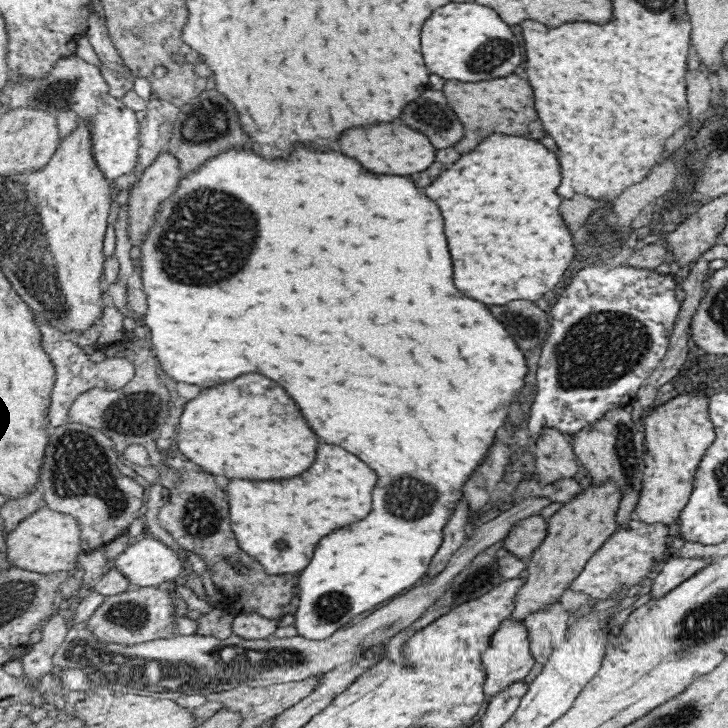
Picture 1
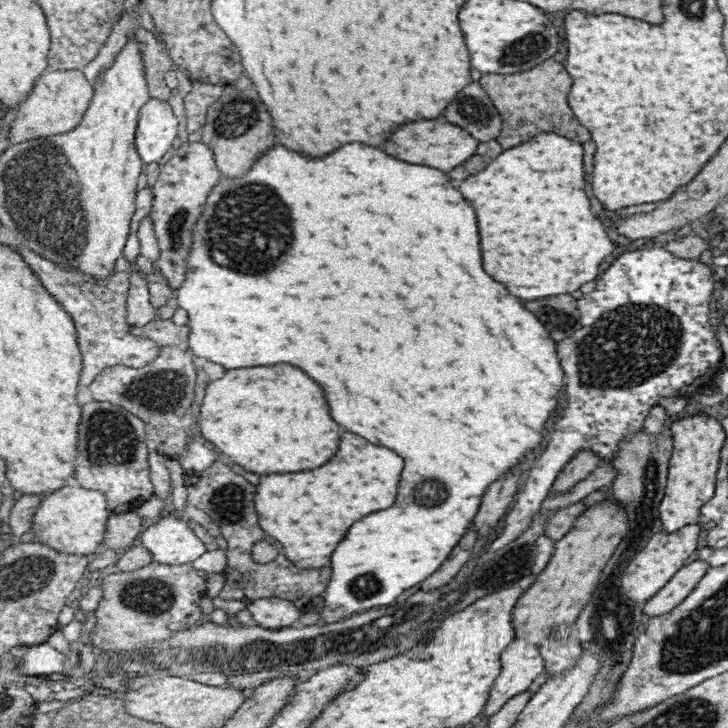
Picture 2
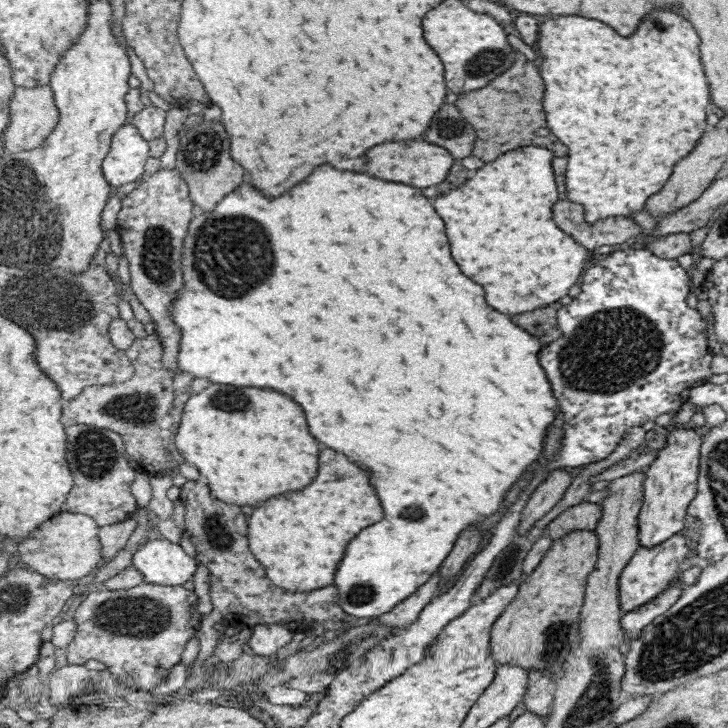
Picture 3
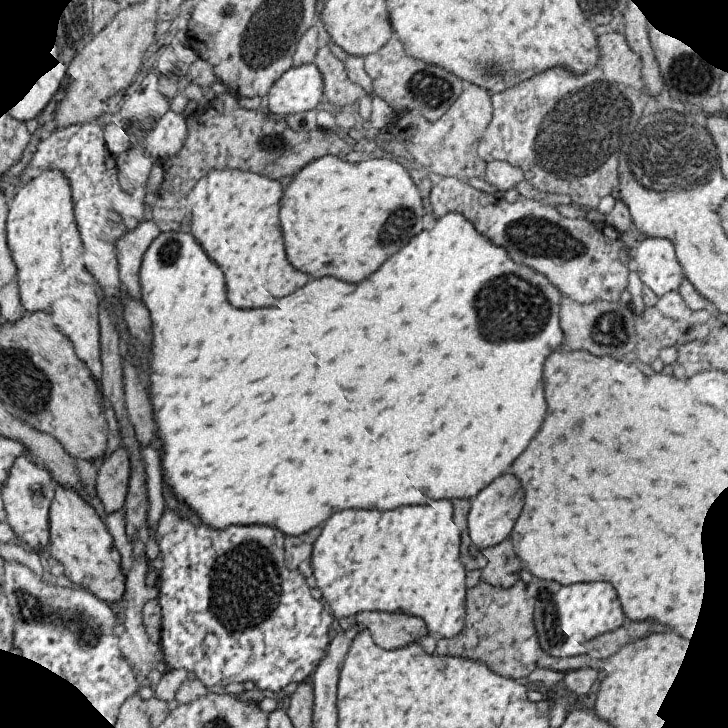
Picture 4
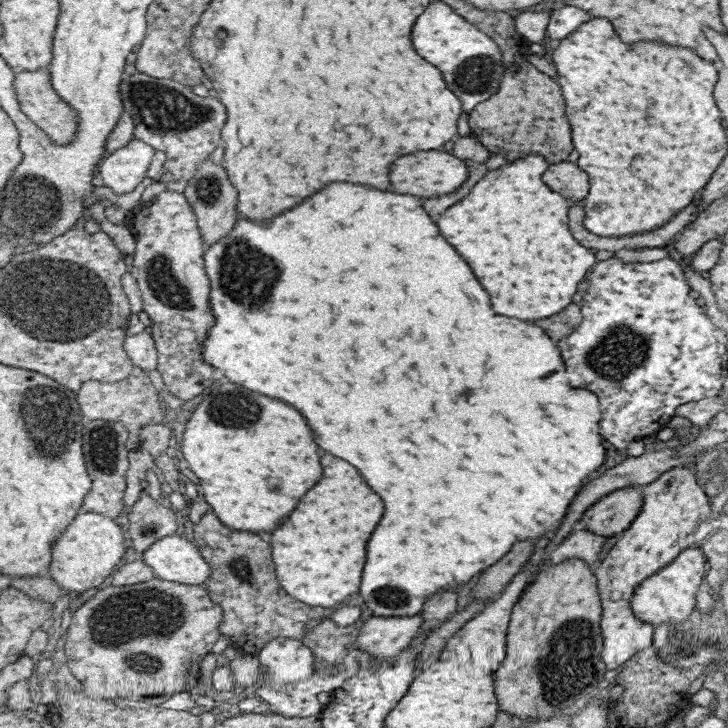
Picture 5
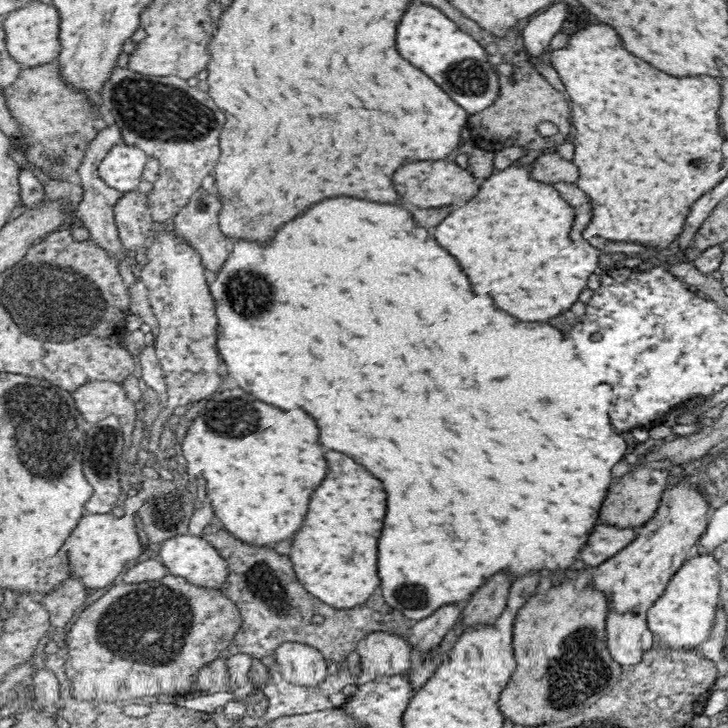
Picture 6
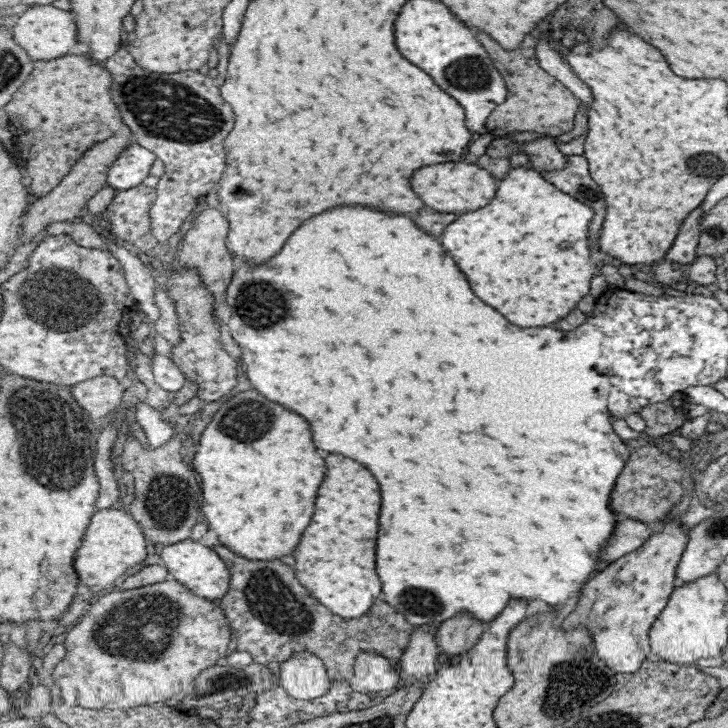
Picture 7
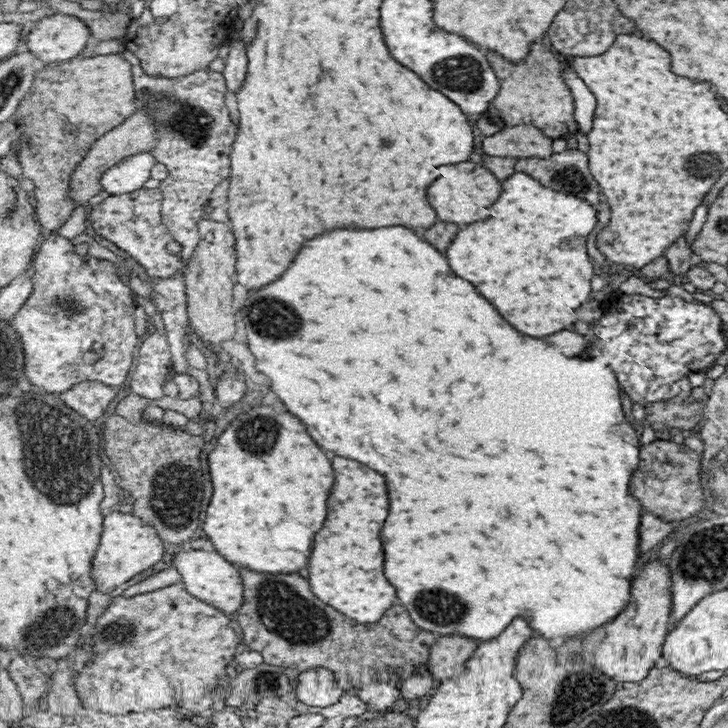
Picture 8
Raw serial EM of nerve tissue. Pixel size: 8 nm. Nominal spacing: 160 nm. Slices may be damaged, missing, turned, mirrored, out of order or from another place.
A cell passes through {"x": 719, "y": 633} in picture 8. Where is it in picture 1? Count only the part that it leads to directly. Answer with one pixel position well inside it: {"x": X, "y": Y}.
{"x": 624, "y": 560}

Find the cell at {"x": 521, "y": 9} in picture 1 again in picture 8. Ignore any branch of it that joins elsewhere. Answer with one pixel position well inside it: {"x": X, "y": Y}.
{"x": 710, "y": 38}

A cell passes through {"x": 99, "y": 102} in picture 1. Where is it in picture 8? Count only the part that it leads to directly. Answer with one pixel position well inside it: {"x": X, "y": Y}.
{"x": 130, "y": 175}

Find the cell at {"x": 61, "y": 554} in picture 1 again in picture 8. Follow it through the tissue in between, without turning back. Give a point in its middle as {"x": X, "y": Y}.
{"x": 131, "y": 546}

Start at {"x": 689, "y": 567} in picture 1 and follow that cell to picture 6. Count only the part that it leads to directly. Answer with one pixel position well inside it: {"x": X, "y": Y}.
{"x": 638, "y": 576}

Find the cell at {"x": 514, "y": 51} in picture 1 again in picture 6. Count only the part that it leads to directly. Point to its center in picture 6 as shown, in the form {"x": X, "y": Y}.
{"x": 427, "y": 38}

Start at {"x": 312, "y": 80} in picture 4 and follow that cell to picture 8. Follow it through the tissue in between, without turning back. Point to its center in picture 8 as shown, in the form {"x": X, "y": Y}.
{"x": 207, "y": 575}

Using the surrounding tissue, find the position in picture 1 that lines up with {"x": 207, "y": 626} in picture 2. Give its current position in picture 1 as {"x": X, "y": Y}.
{"x": 192, "y": 645}

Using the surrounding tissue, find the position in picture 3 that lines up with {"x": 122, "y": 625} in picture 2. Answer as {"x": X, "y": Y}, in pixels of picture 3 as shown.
{"x": 107, "y": 646}

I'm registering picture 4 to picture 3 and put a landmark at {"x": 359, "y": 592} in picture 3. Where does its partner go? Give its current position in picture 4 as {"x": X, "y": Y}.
{"x": 179, "y": 242}

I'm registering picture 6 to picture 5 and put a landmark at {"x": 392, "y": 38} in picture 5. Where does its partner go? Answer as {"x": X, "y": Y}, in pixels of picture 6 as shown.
{"x": 386, "y": 41}

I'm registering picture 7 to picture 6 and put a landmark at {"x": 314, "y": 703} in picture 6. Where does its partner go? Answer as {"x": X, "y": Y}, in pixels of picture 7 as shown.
{"x": 308, "y": 706}

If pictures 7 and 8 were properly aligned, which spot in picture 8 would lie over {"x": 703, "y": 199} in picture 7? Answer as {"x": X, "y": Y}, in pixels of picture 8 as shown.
{"x": 699, "y": 195}

